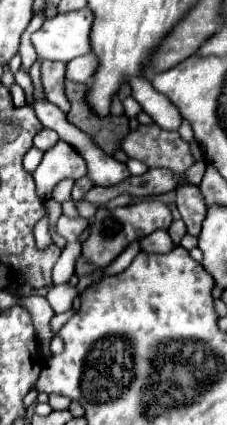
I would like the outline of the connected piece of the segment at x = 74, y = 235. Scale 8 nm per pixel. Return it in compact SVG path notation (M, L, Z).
M62 215L58 221L56 221L56 227L54 227L54 231L58 233L58 235L62 235L68 243L72 243L72 245L80 245L78 243L78 235L84 231L88 227L88 221L86 219L70 219L70 217L66 217L66 215Z

